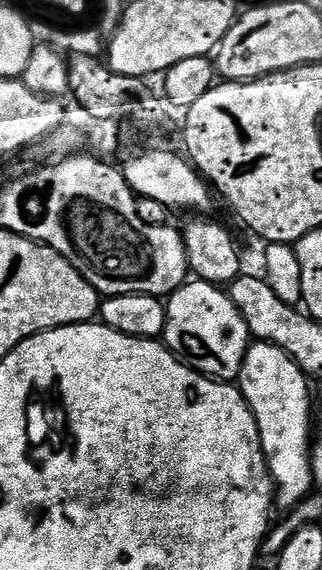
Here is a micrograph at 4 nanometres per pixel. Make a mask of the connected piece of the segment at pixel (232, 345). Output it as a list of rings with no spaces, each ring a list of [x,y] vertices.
[[[189,281],[167,299],[164,346],[195,371],[211,379],[236,380],[251,346],[249,327],[220,286]]]

